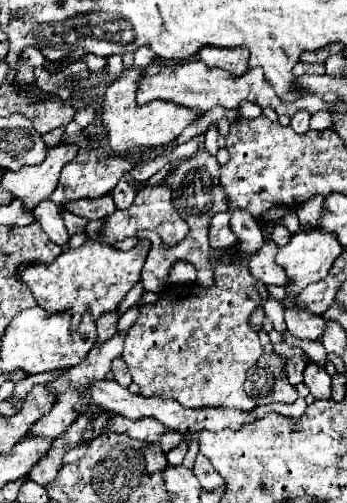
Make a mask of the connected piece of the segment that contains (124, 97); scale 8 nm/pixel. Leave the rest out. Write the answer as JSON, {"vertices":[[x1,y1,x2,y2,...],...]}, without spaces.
{"vertices":[[137,68,123,70,119,78,107,88,103,98,103,110,101,110,101,124,105,128,103,138,107,140,109,150,117,156,137,154,145,146,165,146,173,142,191,124,191,120,201,116,201,112,197,110,189,110,173,102,161,102,161,100,149,102,145,106,135,106,137,78,139,78]]}

